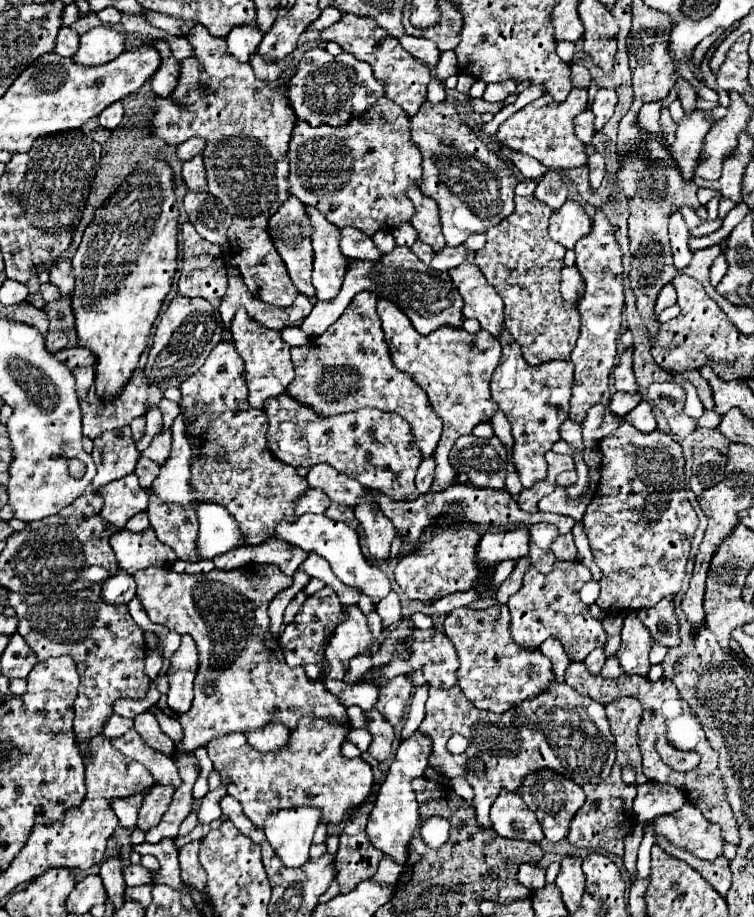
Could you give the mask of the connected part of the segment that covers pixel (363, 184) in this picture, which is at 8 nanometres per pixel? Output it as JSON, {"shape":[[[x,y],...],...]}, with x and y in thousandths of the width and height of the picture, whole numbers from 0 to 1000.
{"shape":[[[503,107],[484,126],[468,129],[463,135],[450,140],[412,140],[405,133],[394,133],[383,159],[383,177],[386,212],[394,214],[402,222],[412,222],[426,229],[434,240],[450,249],[468,246],[487,257],[495,257],[500,251],[521,251],[527,244],[545,240],[550,233],[548,220],[540,216],[540,205],[558,194],[558,166],[542,150],[542,126],[516,107]]]}

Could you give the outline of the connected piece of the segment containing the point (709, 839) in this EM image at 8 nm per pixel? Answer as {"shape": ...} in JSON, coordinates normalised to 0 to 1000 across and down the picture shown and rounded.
{"shape":[[[914,875],[893,888],[871,890],[866,896],[877,912],[890,916],[895,923],[919,929],[930,938],[946,940],[959,931],[962,916],[956,901],[935,894],[932,888]]]}

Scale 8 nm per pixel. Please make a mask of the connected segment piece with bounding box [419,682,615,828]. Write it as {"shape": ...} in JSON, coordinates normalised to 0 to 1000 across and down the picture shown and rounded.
{"shape":[[[733,744],[733,748],[728,750],[728,755],[720,755],[718,759],[699,763],[678,774],[672,774],[670,779],[654,779],[654,776],[643,776],[643,774],[633,774],[619,761],[617,757],[611,757],[609,748],[601,748],[595,752],[580,752],[580,750],[569,750],[569,761],[566,761],[566,781],[558,787],[556,796],[561,800],[566,800],[574,807],[574,820],[593,820],[593,807],[601,800],[611,800],[619,807],[627,807],[627,811],[619,816],[617,822],[593,822],[593,824],[580,824],[572,827],[572,835],[580,838],[585,835],[585,840],[593,844],[593,848],[601,848],[606,844],[619,845],[619,831],[622,827],[630,824],[630,820],[641,820],[641,831],[643,832],[645,842],[641,847],[630,847],[621,844],[621,852],[630,862],[630,875],[626,876],[630,881],[633,901],[641,903],[651,903],[649,896],[649,881],[654,877],[654,872],[659,870],[659,866],[670,859],[672,864],[686,864],[691,859],[691,853],[696,846],[702,846],[704,842],[712,840],[733,840],[739,844],[752,846],[755,851],[765,853],[768,857],[773,855],[797,855],[808,842],[810,835],[816,831],[816,814],[813,814],[813,800],[808,796],[808,787],[802,781],[802,772],[800,768],[776,761],[773,757],[765,757],[760,750],[755,750],[752,746],[741,746]]]}

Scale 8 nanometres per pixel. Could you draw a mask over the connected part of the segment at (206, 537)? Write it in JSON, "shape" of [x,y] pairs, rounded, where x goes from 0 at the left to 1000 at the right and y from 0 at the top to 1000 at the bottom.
{"shape":[[[264,547],[259,550],[259,558],[264,563],[261,598],[272,611],[304,602],[322,589],[314,569],[296,552],[282,547]]]}

